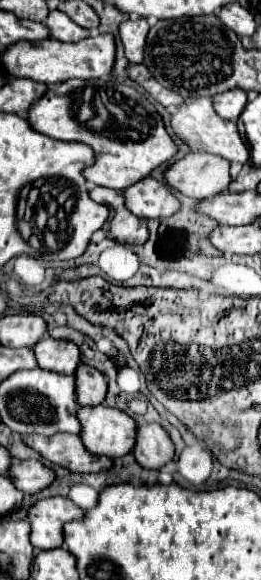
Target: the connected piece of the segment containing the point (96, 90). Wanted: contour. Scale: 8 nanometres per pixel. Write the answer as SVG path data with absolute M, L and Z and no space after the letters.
M97 78L97 80L67 80L59 86L49 86L45 96L37 100L29 114L29 124L51 138L57 140L75 140L91 146L95 150L95 164L85 168L83 176L93 186L105 186L113 190L125 190L131 184L147 178L155 168L169 162L177 154L177 146L173 138L167 134L163 118L157 114L151 98L147 94L139 94L135 88L119 84L111 78Z

